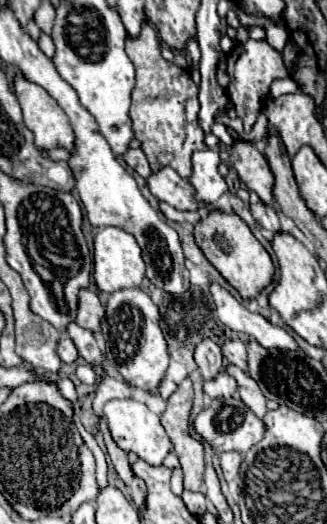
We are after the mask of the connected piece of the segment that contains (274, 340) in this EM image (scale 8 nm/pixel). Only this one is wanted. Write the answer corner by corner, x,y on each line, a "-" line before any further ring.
210,284
210,292
216,304
216,314
222,324
236,332
244,332
254,338
262,348
278,348
278,350
300,350
298,342
284,328
274,326
262,314
246,310
230,292
220,288
218,284

